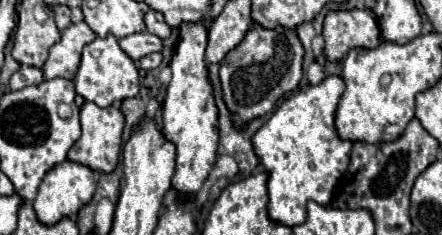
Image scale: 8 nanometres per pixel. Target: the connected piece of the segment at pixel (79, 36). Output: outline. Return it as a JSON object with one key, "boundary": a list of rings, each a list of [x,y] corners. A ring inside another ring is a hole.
{"boundary":[[[78,22],[78,24],[70,24],[60,42],[56,42],[50,48],[50,56],[46,60],[46,64],[42,66],[44,70],[44,78],[52,80],[52,78],[68,78],[72,80],[78,64],[80,64],[80,54],[84,44],[92,42],[96,38],[96,34],[90,30],[90,26],[86,22]]]}

